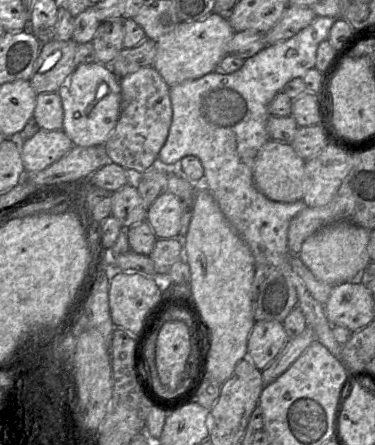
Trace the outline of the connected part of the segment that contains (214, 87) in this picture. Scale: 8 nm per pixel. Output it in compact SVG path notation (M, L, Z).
M316 16L314 20L293 37L267 45L254 56L246 59L243 66L234 73L223 73L219 69L200 78L187 80L170 86L172 104L172 122L167 140L161 148L157 163L165 168L175 167L183 157L198 157L204 168L203 184L206 187L229 223L249 246L256 265L267 264L277 267L294 285L298 297L297 306L302 310L306 327L313 330L315 338L328 351L340 360L341 344L332 333L333 326L329 322L324 305L313 298L303 280L294 272L290 264L293 255L288 246L288 228L291 220L307 207L303 200L295 202L277 202L267 198L256 187L253 178L253 167L261 147L270 139L267 123L270 118L269 104L273 98L284 90L284 87L295 78L303 78L308 70L315 67L316 53L319 44L328 39L330 29L337 18Z

